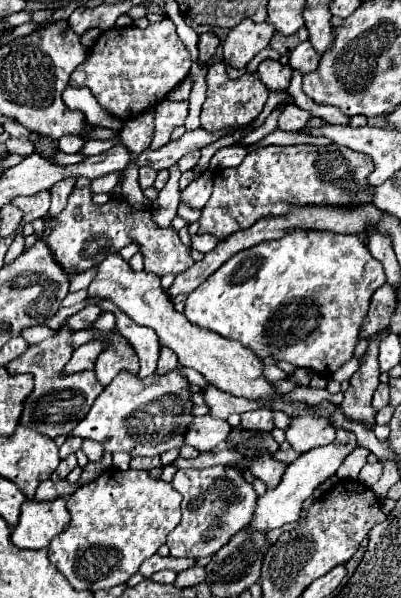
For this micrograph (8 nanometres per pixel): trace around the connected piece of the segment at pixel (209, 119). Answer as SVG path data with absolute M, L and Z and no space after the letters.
M224 62L212 64L208 68L206 82L208 82L208 96L202 106L200 124L208 132L220 132L220 130L240 128L240 126L250 124L262 112L266 98L268 98L268 88L258 80L256 74L244 74L240 78L230 78Z

